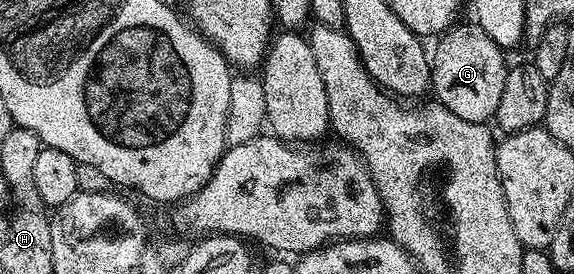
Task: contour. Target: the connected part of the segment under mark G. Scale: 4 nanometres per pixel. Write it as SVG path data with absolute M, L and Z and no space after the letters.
M476 23L454 24L448 31L440 34L437 43L437 50L432 50L431 53L431 93L432 96L437 96L434 97L436 104L459 115L459 119L488 122L496 114L499 95L503 93L503 83L507 72L504 57L506 54L503 49L493 42L491 36L487 35L487 31L481 29Z

